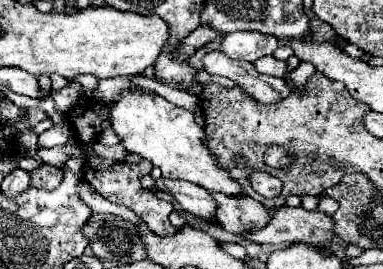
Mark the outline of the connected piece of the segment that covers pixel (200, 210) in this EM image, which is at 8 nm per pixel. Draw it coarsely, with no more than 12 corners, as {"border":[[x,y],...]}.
{"border":[[154,180],[198,218],[214,220],[216,202],[192,182]]}

